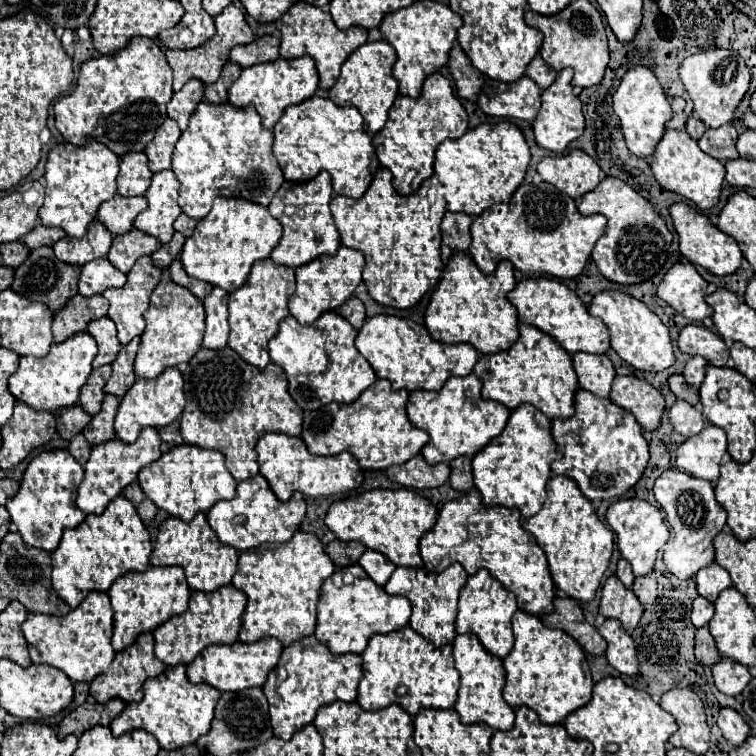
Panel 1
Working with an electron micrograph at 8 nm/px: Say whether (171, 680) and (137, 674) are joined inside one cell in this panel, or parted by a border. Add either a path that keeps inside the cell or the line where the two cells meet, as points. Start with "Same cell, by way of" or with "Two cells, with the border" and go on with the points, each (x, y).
Two cells, with the border (127, 704), (140, 702), (144, 696), (144, 683), (148, 679), (163, 675), (167, 671), (167, 666)

